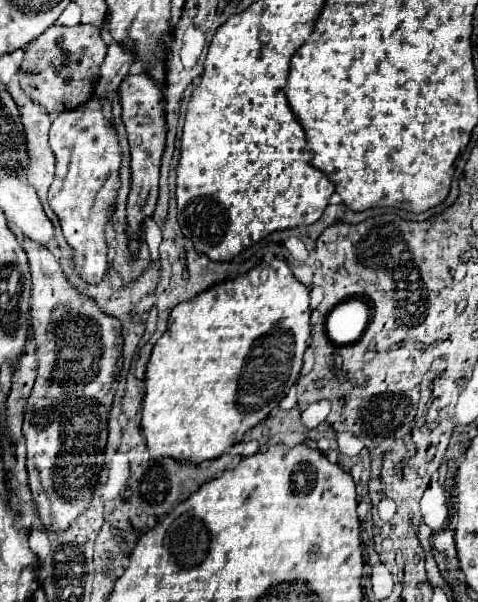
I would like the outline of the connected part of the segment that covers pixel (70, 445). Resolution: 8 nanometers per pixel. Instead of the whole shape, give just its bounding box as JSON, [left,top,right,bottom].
[20,239,120,529]

